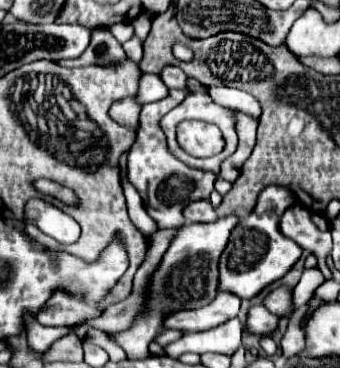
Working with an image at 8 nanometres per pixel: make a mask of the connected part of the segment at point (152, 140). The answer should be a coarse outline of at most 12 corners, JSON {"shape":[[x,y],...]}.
{"shape":[[187,90],[143,104],[129,180],[159,230],[209,198],[215,174],[169,152],[159,122]]}

